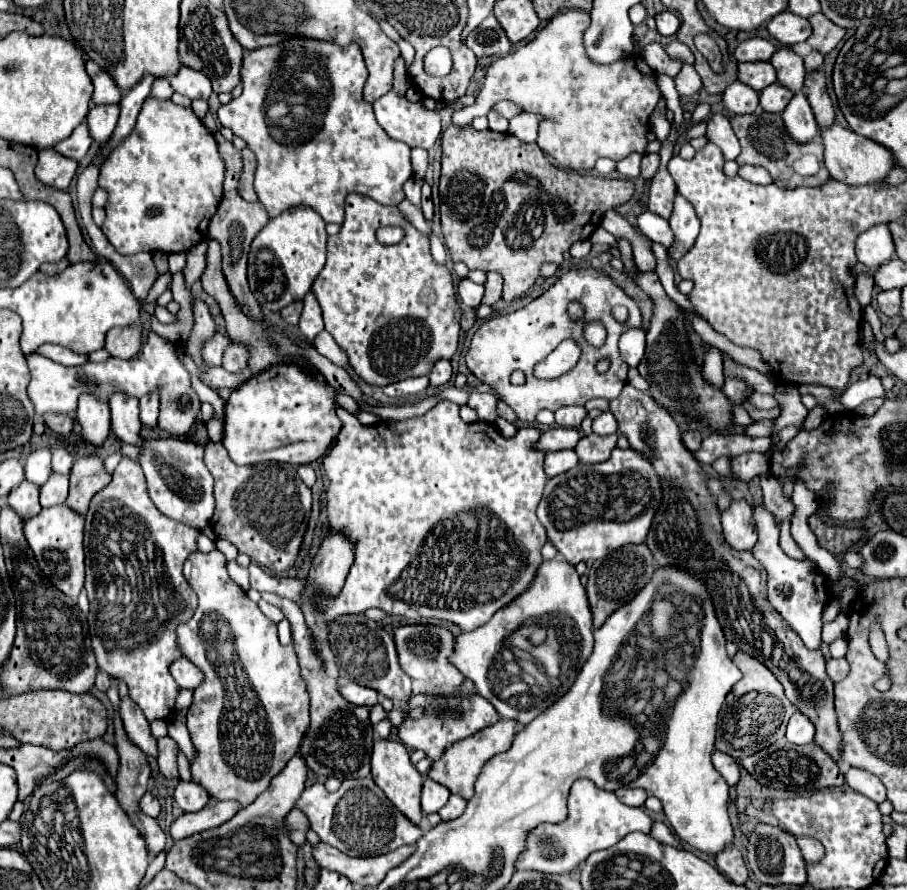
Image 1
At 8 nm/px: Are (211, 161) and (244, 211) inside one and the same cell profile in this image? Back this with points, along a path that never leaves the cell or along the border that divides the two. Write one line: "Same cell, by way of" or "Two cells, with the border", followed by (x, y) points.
Two cells, with the border (208, 239), (209, 222), (223, 199), (224, 175), (226, 173), (226, 166), (218, 151), (218, 144), (214, 133)

